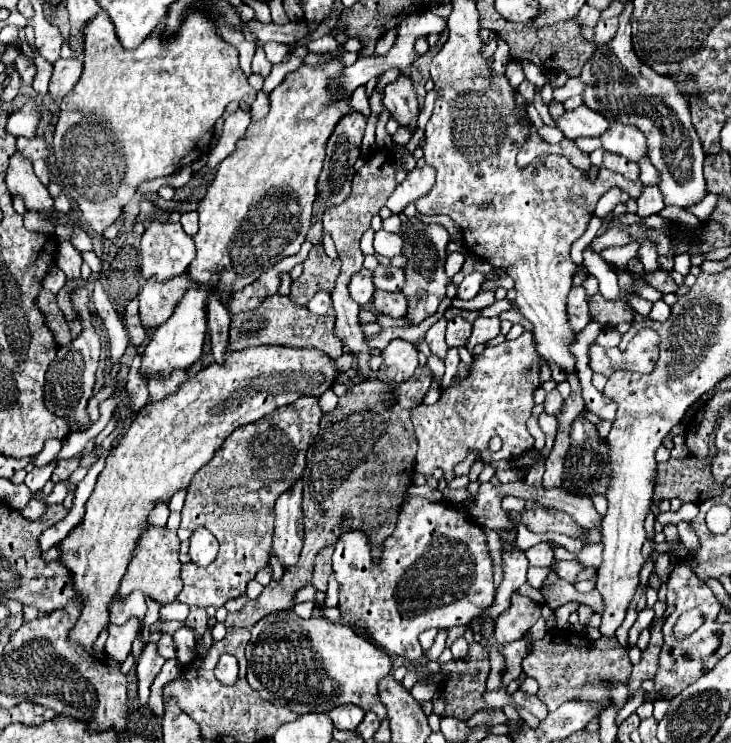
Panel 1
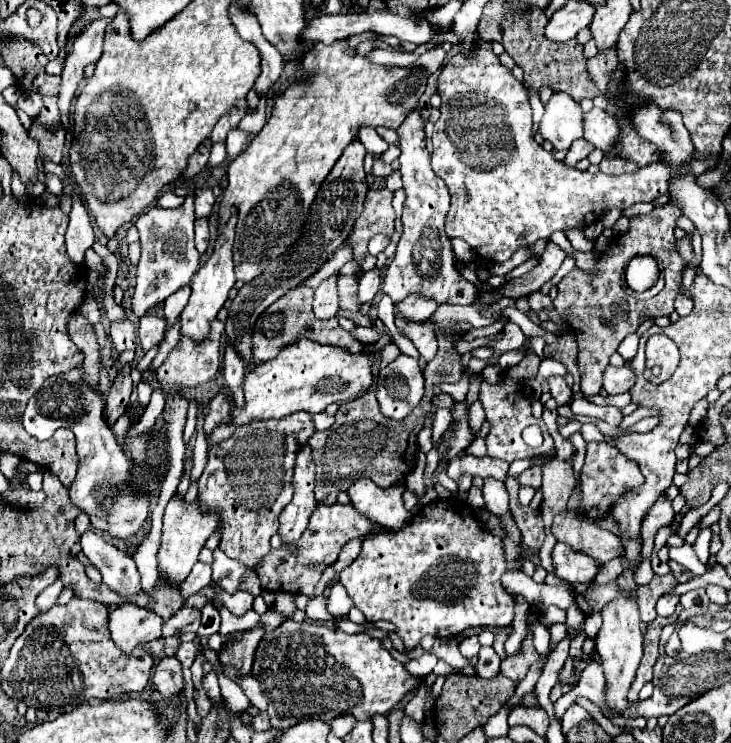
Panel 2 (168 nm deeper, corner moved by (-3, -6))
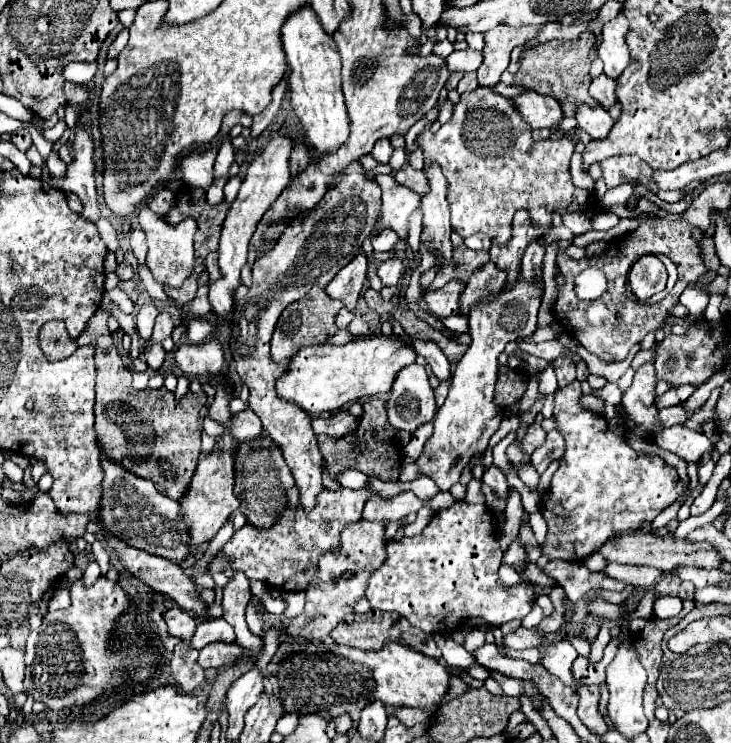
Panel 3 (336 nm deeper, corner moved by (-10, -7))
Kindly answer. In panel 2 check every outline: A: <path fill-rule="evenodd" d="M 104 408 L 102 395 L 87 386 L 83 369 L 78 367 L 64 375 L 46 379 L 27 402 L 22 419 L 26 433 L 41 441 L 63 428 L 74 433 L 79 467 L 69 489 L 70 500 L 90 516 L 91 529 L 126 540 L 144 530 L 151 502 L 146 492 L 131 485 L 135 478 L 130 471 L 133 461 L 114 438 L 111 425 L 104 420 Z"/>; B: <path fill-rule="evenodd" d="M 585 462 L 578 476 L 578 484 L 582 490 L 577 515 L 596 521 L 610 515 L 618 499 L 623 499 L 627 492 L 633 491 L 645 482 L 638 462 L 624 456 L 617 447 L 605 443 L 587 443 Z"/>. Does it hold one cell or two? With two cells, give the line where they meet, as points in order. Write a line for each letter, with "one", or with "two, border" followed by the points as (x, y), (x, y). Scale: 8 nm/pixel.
A: one
B: one

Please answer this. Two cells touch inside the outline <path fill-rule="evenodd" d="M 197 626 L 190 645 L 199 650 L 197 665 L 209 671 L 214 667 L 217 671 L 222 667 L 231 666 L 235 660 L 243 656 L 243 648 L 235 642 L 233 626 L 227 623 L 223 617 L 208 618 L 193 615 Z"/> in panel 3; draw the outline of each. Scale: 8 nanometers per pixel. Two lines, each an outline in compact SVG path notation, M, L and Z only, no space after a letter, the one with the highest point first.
M193 615L193 617L196 620L197 626L195 634L191 637L190 645L194 649L203 649L205 645L211 642L235 642L234 628L223 617L217 619L197 615Z
M211 642L199 650L197 665L209 671L209 667L214 667L217 671L222 667L231 666L235 660L243 656L243 648L237 643Z

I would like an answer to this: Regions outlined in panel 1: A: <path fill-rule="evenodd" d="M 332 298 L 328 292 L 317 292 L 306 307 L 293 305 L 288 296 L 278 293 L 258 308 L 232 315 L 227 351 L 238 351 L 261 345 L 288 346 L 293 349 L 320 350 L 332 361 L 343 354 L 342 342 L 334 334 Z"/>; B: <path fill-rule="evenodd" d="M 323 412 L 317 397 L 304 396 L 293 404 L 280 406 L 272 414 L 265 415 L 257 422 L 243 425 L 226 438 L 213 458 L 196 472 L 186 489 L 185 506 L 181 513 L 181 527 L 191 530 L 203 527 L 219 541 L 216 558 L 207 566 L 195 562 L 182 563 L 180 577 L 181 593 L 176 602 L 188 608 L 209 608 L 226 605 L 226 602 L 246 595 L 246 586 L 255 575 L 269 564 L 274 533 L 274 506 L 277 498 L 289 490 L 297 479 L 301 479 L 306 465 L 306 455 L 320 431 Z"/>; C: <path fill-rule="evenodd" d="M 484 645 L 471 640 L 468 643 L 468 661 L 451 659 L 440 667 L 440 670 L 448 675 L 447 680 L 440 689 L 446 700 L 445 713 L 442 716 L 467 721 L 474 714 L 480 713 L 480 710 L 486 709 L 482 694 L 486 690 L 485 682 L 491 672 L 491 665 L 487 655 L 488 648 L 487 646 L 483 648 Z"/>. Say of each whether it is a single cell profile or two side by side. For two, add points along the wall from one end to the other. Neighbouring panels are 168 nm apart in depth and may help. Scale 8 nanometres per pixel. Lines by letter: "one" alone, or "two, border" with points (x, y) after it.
A: two, border (306, 306), (313, 313), (326, 314), (330, 312)
B: one
C: one

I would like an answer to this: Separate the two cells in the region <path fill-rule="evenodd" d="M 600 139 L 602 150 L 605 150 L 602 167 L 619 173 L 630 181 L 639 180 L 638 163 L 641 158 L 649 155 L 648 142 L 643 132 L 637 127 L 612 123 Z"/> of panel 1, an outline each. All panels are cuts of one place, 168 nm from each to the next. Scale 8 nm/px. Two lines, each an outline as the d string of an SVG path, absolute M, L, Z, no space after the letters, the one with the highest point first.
M612 123L600 139L602 150L618 154L630 162L639 163L641 158L649 155L646 136L637 127Z
M605 151L602 157L602 167L619 173L630 181L637 181L640 178L640 169L638 163L630 162L627 158L623 158L618 154L609 153Z

